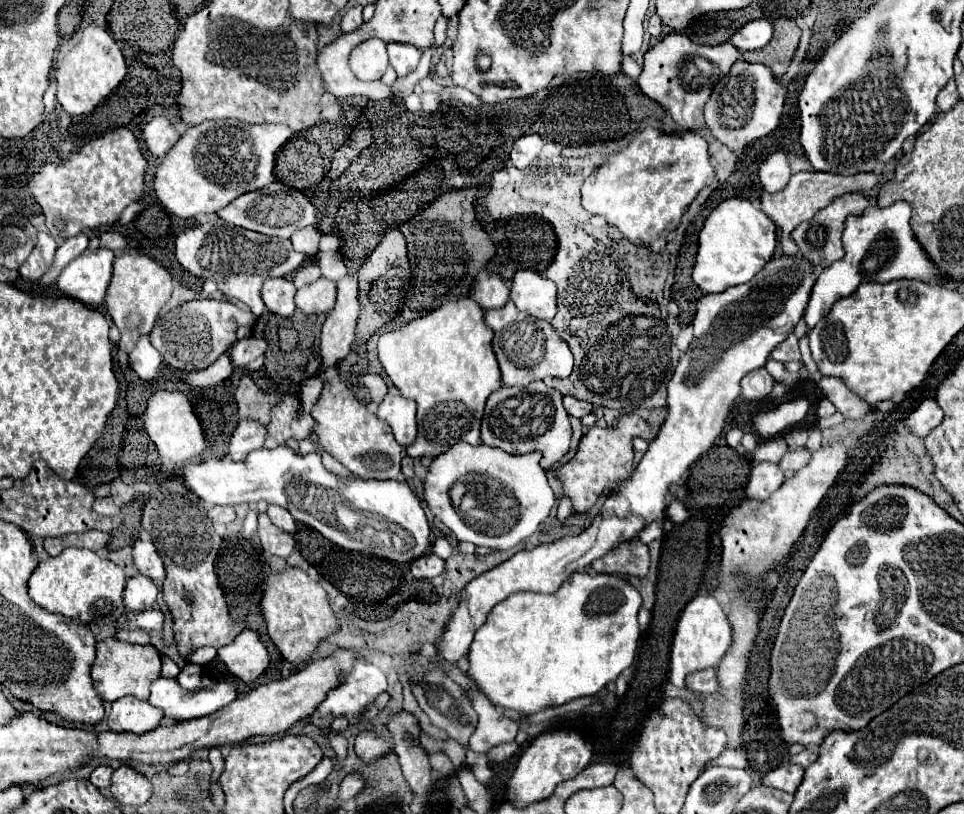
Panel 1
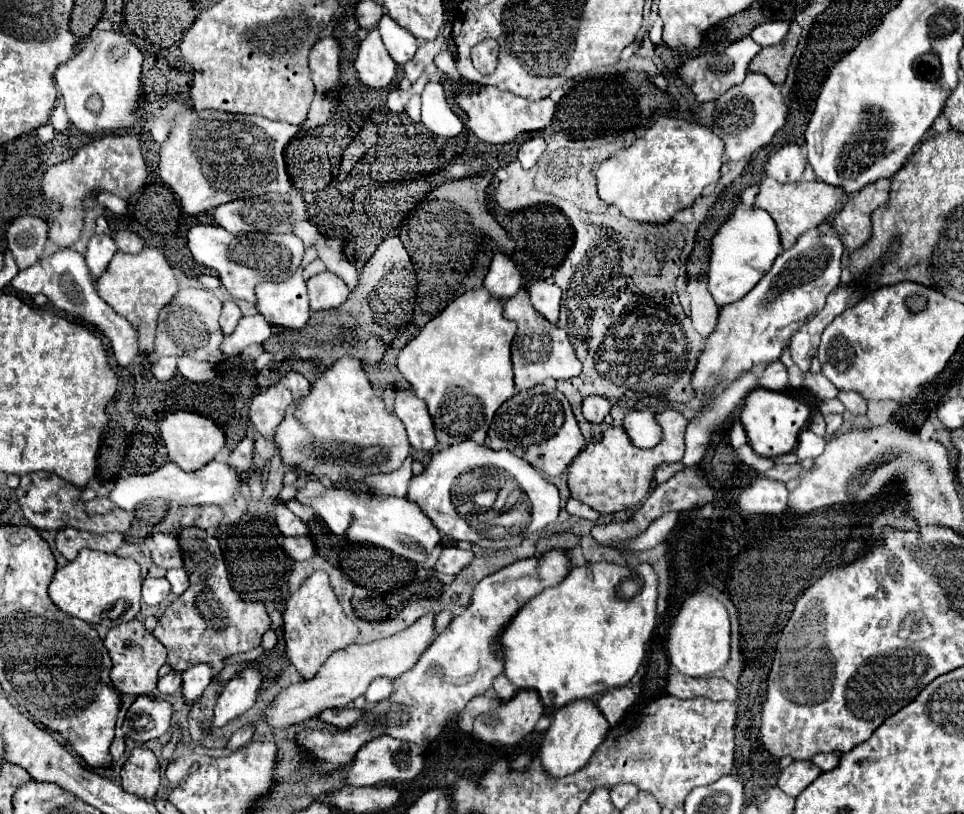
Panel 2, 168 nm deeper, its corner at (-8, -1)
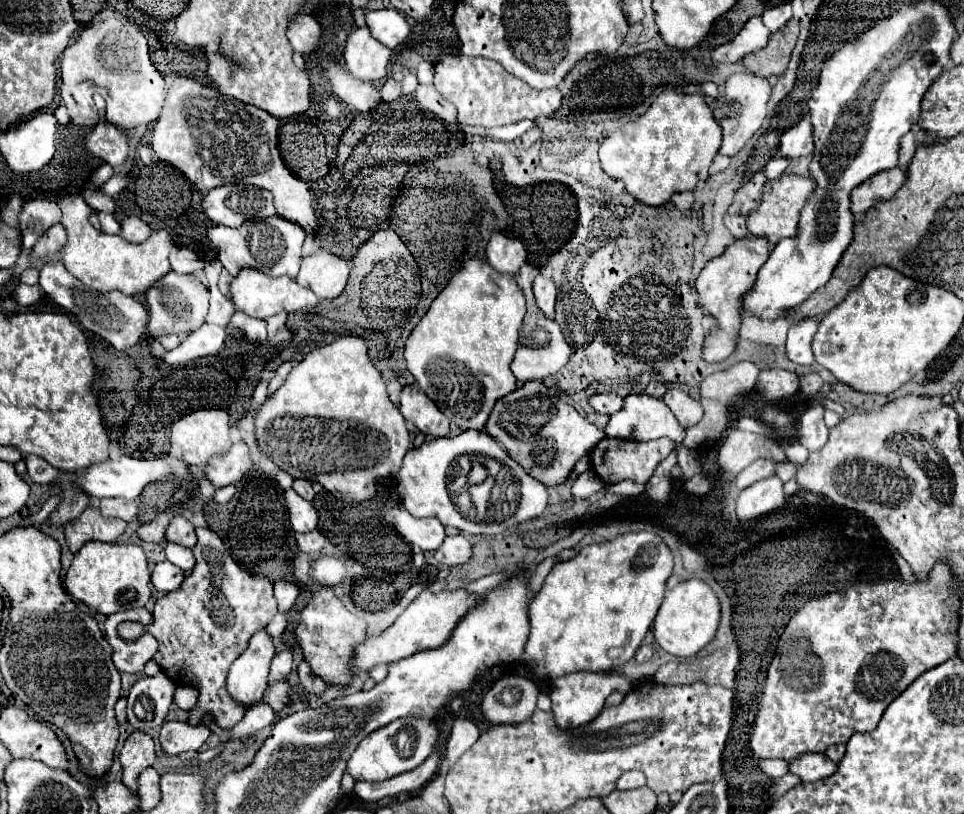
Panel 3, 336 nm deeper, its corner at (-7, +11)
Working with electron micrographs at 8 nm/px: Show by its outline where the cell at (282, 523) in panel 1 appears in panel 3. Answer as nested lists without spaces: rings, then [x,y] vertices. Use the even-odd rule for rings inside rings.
[[[295,490],[285,492],[287,508],[289,508],[289,520],[295,532],[311,532],[317,528],[317,510],[313,508],[311,502],[303,500]]]

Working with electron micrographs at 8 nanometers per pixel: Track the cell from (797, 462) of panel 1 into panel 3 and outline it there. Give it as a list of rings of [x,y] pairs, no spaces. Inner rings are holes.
[[[755,460],[753,464],[749,464],[735,480],[735,488],[737,492],[745,490],[747,486],[755,484],[757,480],[763,480],[763,478],[769,478],[775,474],[775,462],[771,460]]]

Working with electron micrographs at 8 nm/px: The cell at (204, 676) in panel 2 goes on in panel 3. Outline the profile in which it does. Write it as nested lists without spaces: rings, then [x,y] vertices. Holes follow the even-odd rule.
[[[177,688],[175,692],[175,704],[181,708],[181,710],[191,710],[195,706],[195,688]]]

